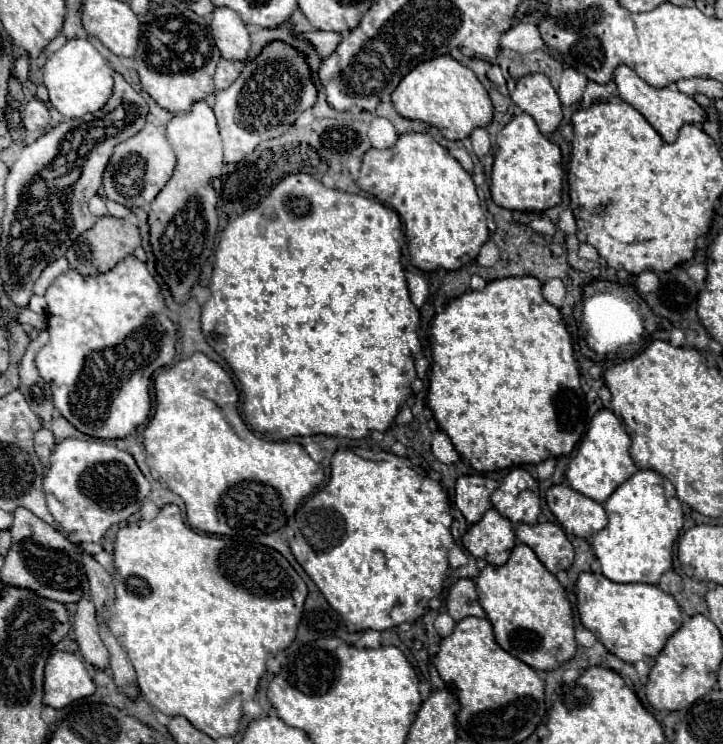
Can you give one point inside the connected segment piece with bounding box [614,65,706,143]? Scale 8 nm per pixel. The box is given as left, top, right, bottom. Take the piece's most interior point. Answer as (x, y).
(666, 109)

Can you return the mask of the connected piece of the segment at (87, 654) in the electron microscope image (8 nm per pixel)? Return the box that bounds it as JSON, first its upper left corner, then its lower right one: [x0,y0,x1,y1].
[74,595,110,669]

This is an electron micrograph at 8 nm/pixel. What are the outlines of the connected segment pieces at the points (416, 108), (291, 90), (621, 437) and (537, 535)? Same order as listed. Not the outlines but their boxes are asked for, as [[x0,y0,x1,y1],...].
[[392,55,494,141],[214,41,318,163],[566,409,638,503],[516,523,574,573]]

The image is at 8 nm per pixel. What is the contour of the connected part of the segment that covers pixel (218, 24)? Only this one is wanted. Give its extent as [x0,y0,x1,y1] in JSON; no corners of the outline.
[210,7,250,61]

